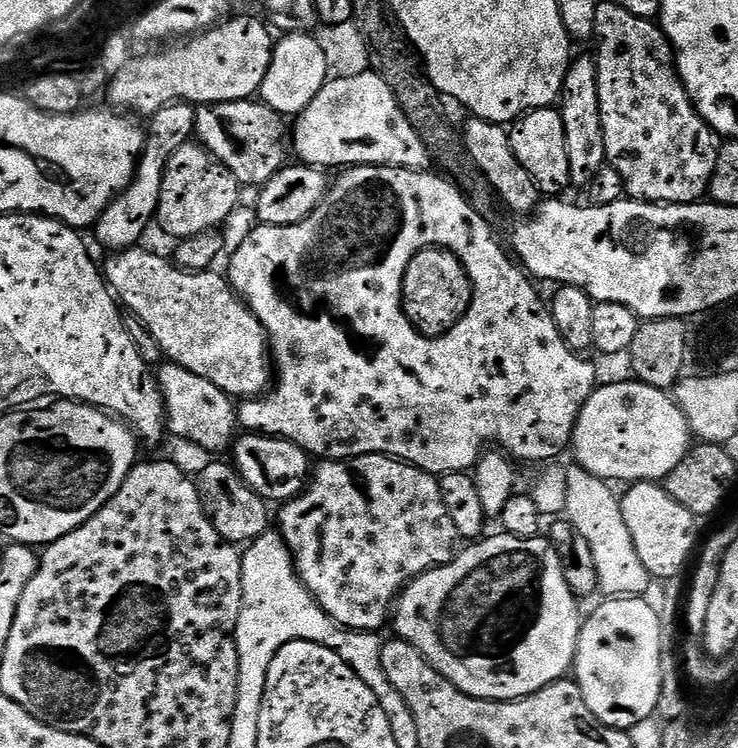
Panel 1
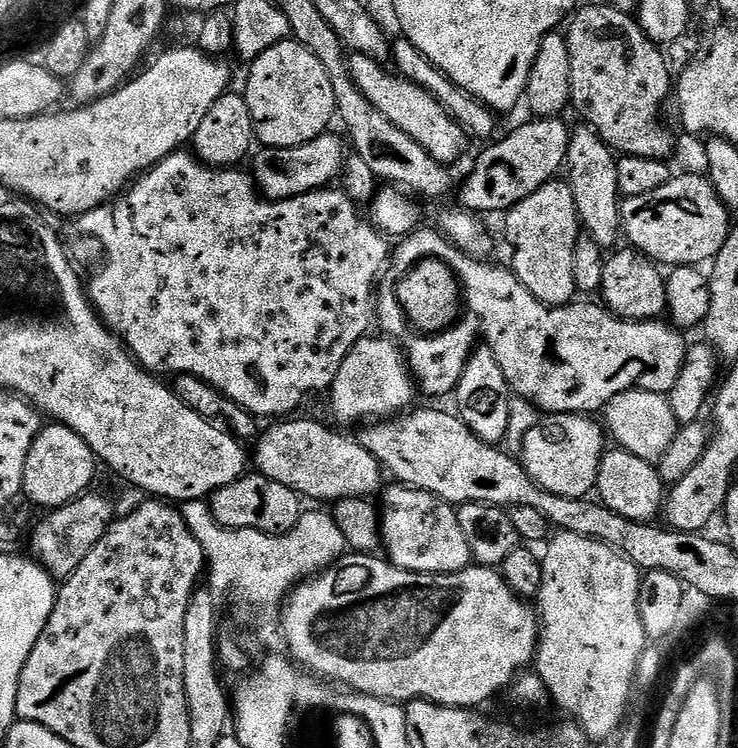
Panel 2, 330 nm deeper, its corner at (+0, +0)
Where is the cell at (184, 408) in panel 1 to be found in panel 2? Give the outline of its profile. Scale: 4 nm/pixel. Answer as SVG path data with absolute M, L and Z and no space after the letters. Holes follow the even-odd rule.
M288 418L276 422L273 428L266 427L255 441L254 468L259 475L274 482L282 482L301 497L312 500L351 500L372 498L382 488L382 465L360 445L359 439L343 436L316 420Z

